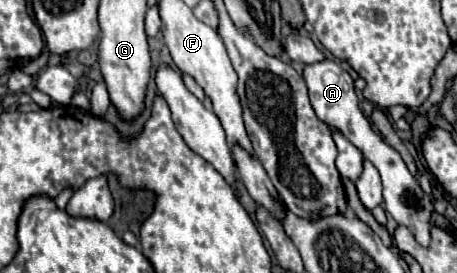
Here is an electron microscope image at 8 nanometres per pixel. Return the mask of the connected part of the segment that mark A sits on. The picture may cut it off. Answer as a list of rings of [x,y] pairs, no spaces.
[[[327,59],[315,65],[307,65],[305,67],[305,83],[309,89],[309,99],[311,99],[311,107],[315,111],[315,115],[327,123],[331,129],[341,131],[361,153],[363,157],[367,157],[377,171],[381,173],[383,179],[383,201],[385,201],[385,211],[399,223],[405,225],[415,241],[423,247],[429,247],[431,243],[431,227],[433,227],[433,211],[435,211],[435,203],[433,199],[417,185],[415,177],[409,173],[409,169],[405,167],[401,155],[385,145],[385,141],[371,129],[369,121],[365,119],[365,115],[361,113],[359,105],[357,105],[357,95],[355,95],[355,87],[353,87],[353,79],[347,71],[343,71],[335,61]]]

